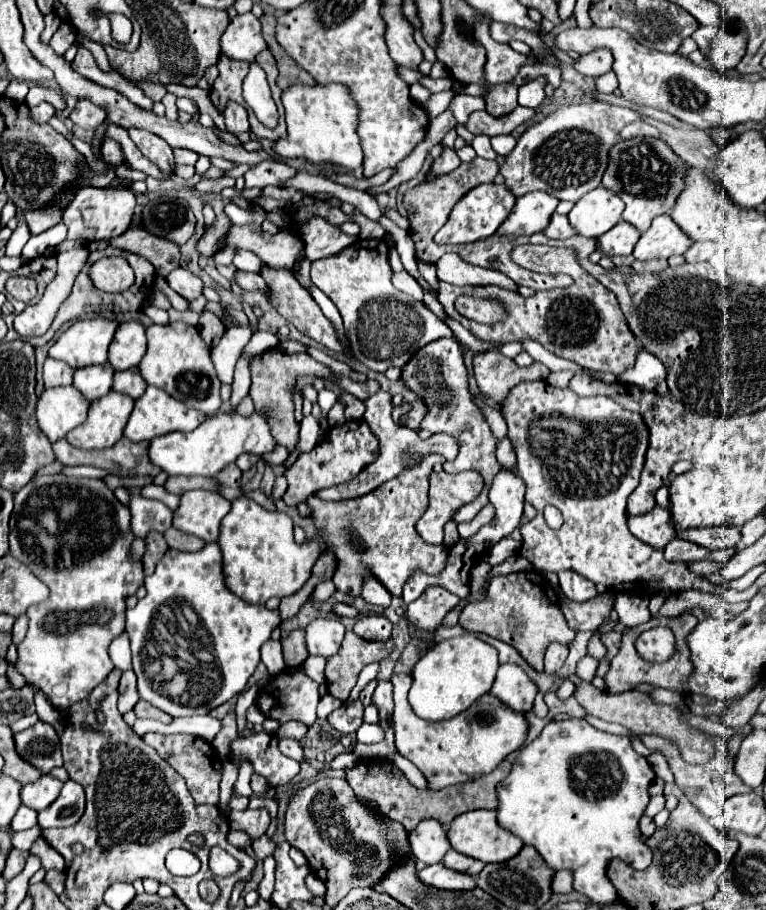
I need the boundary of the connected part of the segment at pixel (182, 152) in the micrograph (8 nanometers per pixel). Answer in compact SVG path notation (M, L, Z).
M176 149L174 155L176 155L176 163L178 163L178 165L180 165L180 163L184 163L184 165L194 165L194 163L198 161L198 155L196 155L194 151L190 151L190 149Z

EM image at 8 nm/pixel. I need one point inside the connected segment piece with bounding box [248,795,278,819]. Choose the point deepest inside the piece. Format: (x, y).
(266, 802)

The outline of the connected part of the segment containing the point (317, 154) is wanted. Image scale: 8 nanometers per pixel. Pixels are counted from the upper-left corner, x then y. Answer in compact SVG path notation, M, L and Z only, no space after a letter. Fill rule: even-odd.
M294 85L284 91L288 137L274 143L282 159L306 159L308 163L330 163L346 171L362 167L362 149L356 135L356 105L342 85Z

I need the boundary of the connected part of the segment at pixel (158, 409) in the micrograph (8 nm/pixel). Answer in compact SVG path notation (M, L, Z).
M148 387L144 391L144 395L136 401L136 407L124 427L124 437L128 437L130 441L150 441L154 437L160 437L160 435L166 435L172 431L194 431L194 429L190 429L190 425L198 427L204 419L206 419L206 415L202 415L200 411L194 411L182 403L178 407L178 401L170 395L166 395L162 389Z

